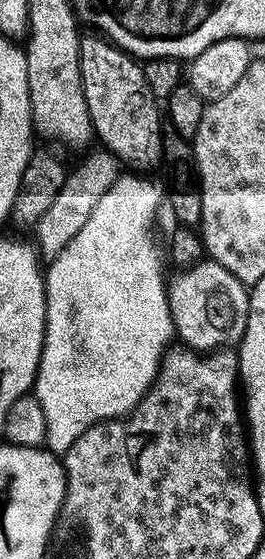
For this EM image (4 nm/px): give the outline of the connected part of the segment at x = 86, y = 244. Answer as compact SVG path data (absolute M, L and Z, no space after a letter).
M127 172L120 176L111 188L97 202L89 220L82 225L81 230L73 240L69 242L56 258L50 259L45 270L47 283L47 324L45 326L45 340L43 351L39 361L39 371L35 377L33 393L41 408L45 408L45 424L47 425L46 449L52 454L64 455L90 426L96 426L99 422L105 422L113 418L123 418L131 413L135 406L147 395L147 390L155 382L155 376L159 373L159 363L163 361L163 355L167 353L176 337L175 325L169 312L169 300L167 299L167 282L163 278L163 264L165 258L159 255L159 246L155 243L155 213L161 210L161 186L150 182L147 176L140 176L135 172Z

